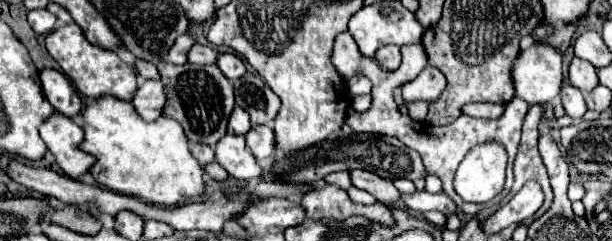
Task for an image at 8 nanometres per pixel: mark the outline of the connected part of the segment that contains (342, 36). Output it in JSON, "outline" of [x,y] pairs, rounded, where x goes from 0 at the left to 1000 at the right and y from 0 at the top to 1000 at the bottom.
{"outline":[[[564,129],[564,137],[554,137],[547,154],[547,187],[544,187],[544,220],[541,220],[541,261],[544,278],[551,286],[551,303],[557,303],[564,328],[577,320],[577,303],[583,286],[590,286],[590,303],[596,303],[608,344],[608,427],[606,444],[593,469],[580,461],[580,452],[567,452],[567,485],[564,485],[564,510],[580,544],[580,552],[619,552],[619,560],[642,560],[649,568],[652,585],[658,585],[665,610],[678,618],[688,660],[691,660],[691,685],[694,685],[694,710],[698,726],[714,726],[721,751],[724,751],[724,793],[727,809],[734,809],[740,826],[740,842],[747,851],[750,876],[757,876],[760,892],[770,892],[776,900],[792,851],[766,851],[760,834],[753,834],[747,817],[747,801],[740,801],[740,734],[743,734],[743,710],[753,676],[753,660],[763,643],[763,627],[786,593],[786,585],[799,585],[799,577],[809,577],[809,585],[819,585],[828,618],[830,676],[828,676],[828,776],[838,768],[838,660],[842,660],[842,635],[845,635],[845,610],[848,610],[848,577],[851,577],[851,519],[855,519],[855,494],[861,477],[861,452],[864,436],[858,419],[851,419],[848,402],[838,402],[828,436],[825,436],[825,461],[815,494],[776,494],[776,485],[763,485],[763,477],[753,477],[747,502],[727,519],[727,527],[711,527],[711,519],[701,519],[701,510],[681,510],[668,485],[658,485],[649,469],[649,436],[642,419],[642,369],[658,353],[662,336],[672,336],[675,320],[681,320],[681,303],[688,303],[691,270],[698,261],[698,228],[694,228],[694,203],[688,178],[681,187],[662,187],[655,195],[655,228],[658,228],[658,253],[652,270],[649,295],[626,295],[619,286],[619,270],[613,261],[613,245],[603,245],[596,253],[587,220],[583,220],[583,178],[577,170],[577,154]]]}

